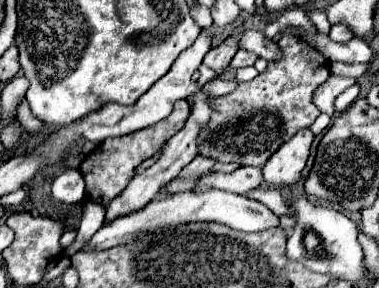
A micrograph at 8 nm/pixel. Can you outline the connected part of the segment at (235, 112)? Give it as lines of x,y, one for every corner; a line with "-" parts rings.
282,36
278,44
282,48
282,58
270,61
266,72
258,74
250,82
242,82
232,94
212,100
214,116
200,134
202,156
212,156
220,162
238,162
242,166
262,168
264,162
286,140
290,140
298,130
312,126
320,114
312,102
312,94
322,82
326,82
330,62
294,36

